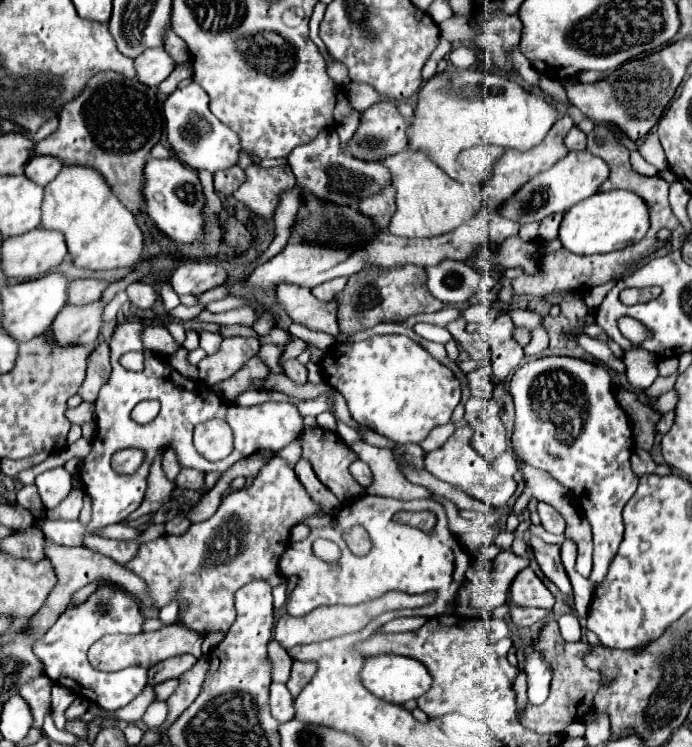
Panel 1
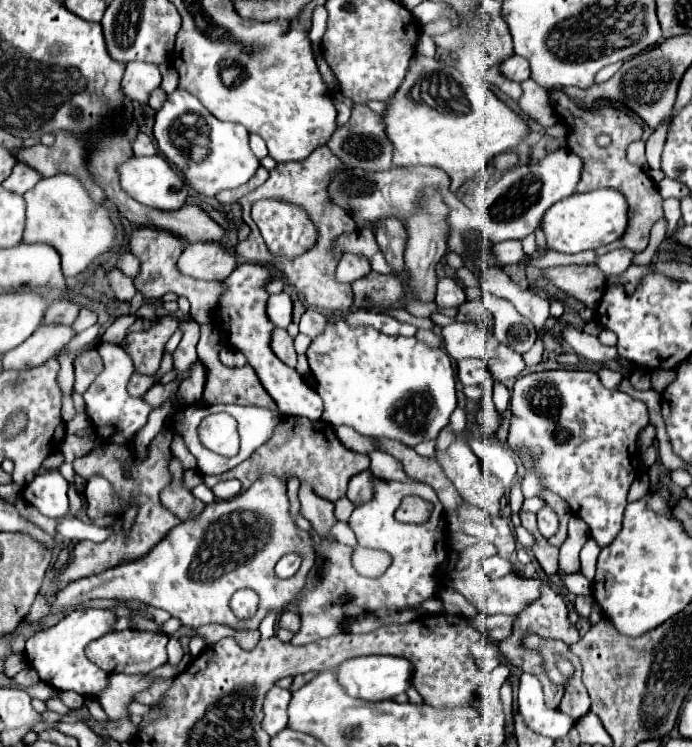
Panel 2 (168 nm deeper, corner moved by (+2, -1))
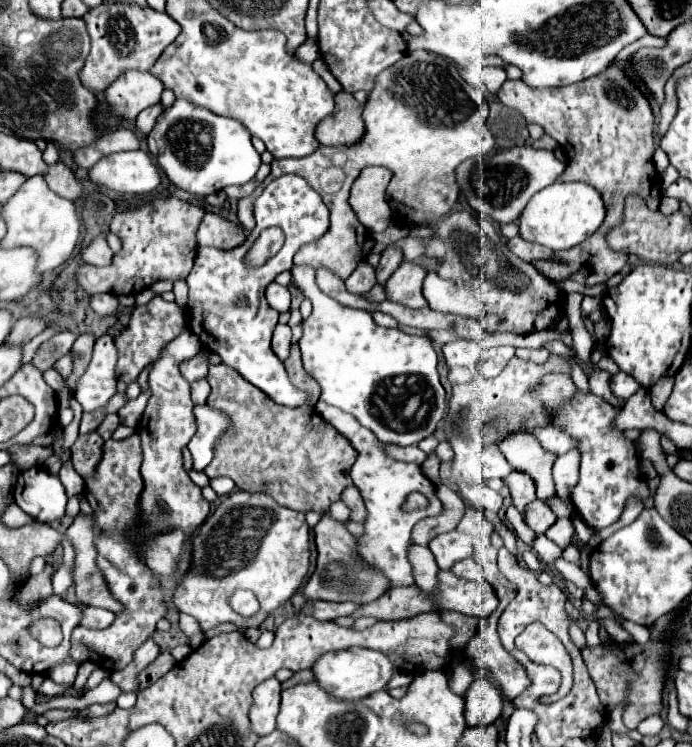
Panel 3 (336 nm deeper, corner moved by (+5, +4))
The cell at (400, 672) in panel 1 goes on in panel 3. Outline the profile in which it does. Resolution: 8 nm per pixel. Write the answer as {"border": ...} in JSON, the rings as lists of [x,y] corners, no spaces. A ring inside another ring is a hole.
{"border":[[[349,648],[349,650],[341,650],[341,652],[323,654],[315,662],[313,672],[315,672],[315,680],[319,682],[319,686],[325,688],[325,692],[333,694],[335,698],[361,700],[373,692],[385,690],[395,672],[395,666],[393,666],[391,658],[385,656],[383,652],[365,650],[365,648]]]}

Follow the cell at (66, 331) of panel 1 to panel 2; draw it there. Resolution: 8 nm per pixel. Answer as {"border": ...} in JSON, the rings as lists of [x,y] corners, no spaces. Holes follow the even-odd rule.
{"border":[[[42,325],[32,333],[32,337],[2,357],[2,367],[4,371],[24,371],[38,367],[54,357],[74,335],[76,333],[68,325]]]}

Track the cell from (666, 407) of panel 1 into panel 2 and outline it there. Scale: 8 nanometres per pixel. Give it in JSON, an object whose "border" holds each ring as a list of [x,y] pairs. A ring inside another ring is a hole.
{"border":[[[572,369],[542,371],[520,377],[512,389],[512,423],[508,443],[512,451],[516,451],[520,445],[536,451],[538,473],[544,485],[560,495],[570,505],[572,513],[588,525],[590,535],[600,543],[600,547],[606,547],[614,541],[622,527],[626,493],[636,477],[636,473],[632,473],[634,461],[638,461],[636,439],[646,425],[646,405],[626,393],[606,389],[596,373]]]}

